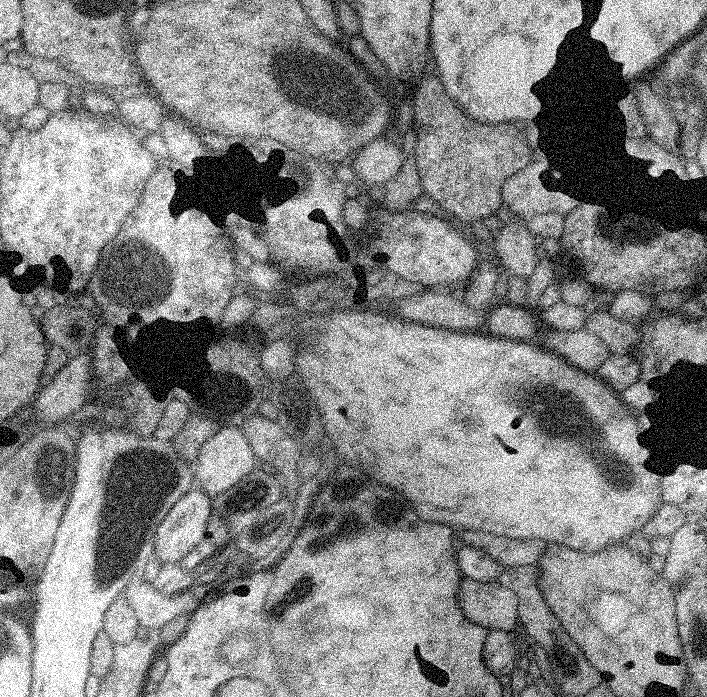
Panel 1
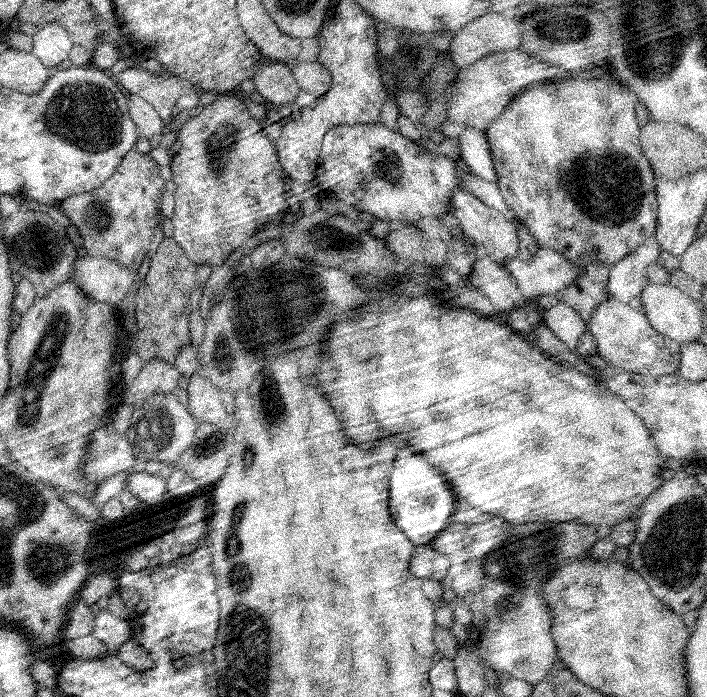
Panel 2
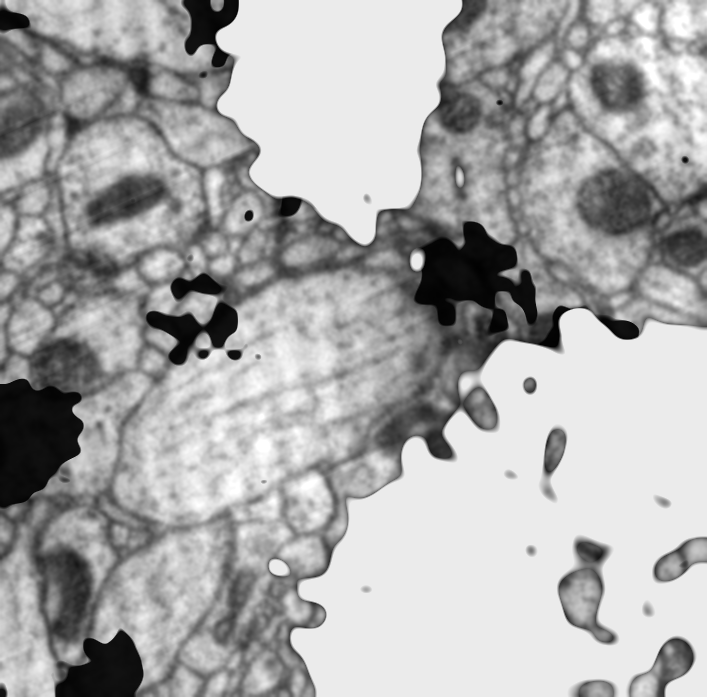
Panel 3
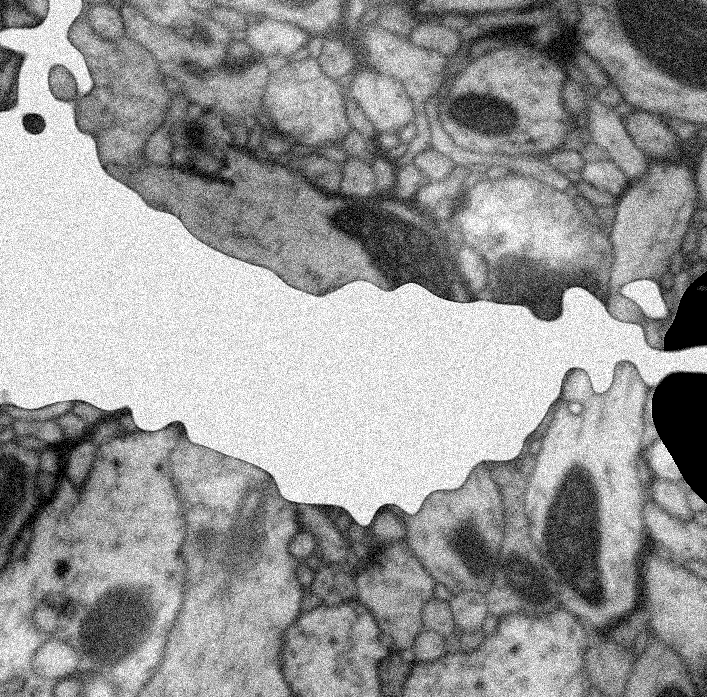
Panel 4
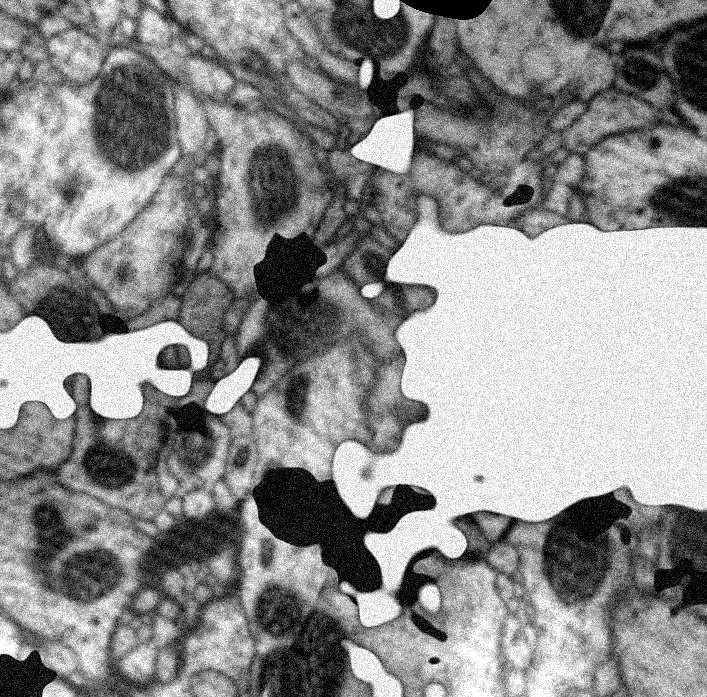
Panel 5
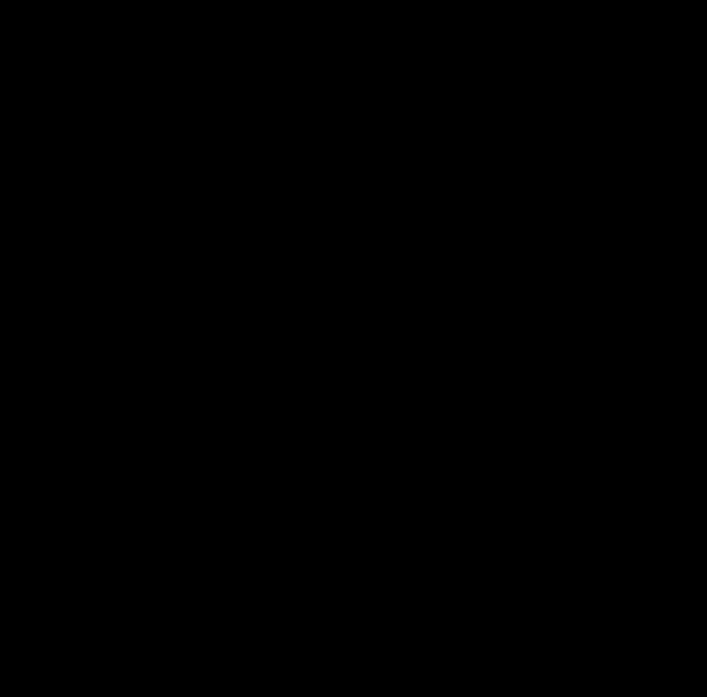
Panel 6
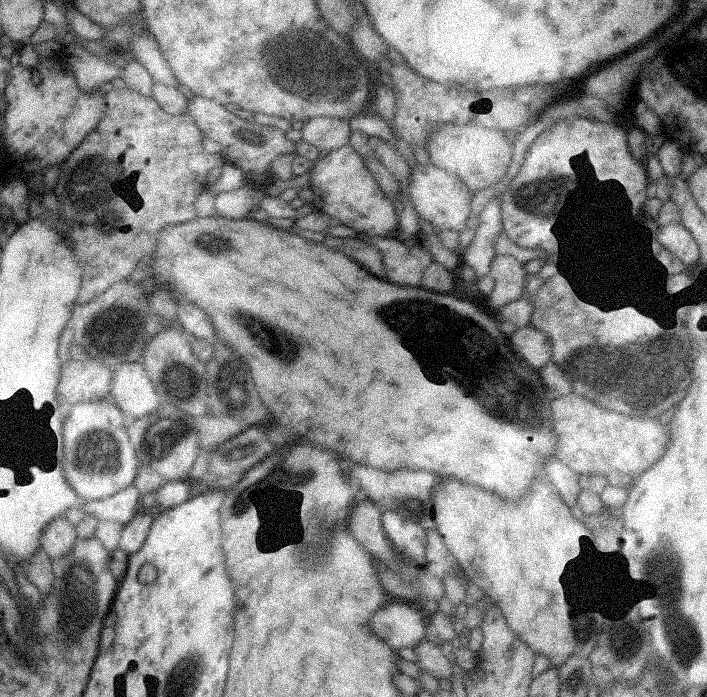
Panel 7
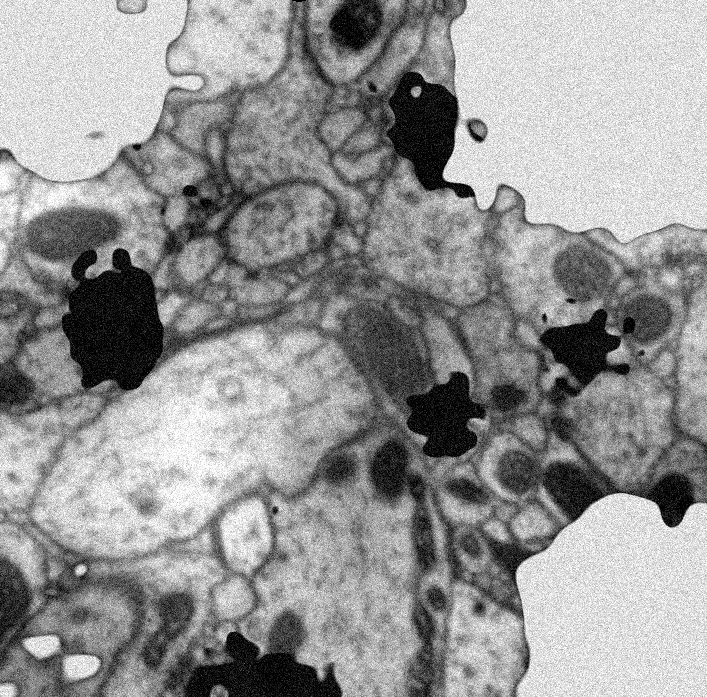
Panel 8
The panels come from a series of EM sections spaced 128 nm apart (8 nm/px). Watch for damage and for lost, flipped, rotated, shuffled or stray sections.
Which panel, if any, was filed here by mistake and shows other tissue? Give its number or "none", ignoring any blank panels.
none

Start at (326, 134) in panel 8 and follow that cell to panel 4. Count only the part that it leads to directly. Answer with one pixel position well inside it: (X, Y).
(271, 38)

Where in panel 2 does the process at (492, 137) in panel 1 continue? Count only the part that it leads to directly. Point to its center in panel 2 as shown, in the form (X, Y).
(348, 43)

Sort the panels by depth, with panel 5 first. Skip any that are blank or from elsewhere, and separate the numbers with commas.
5, 2, 8, 3, 1, 7, 4

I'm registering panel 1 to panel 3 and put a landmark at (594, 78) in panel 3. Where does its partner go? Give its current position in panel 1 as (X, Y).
(129, 148)

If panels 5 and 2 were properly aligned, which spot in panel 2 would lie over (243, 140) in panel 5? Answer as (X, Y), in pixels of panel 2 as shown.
(192, 135)

